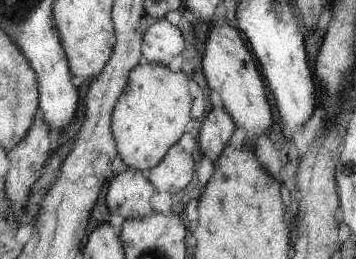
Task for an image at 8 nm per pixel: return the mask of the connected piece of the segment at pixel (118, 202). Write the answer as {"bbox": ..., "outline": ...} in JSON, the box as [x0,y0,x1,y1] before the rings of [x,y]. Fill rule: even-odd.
{"bbox":[106,167,156,220],"outline":[[[128,167],[128,170],[110,180],[106,204],[111,214],[120,214],[125,220],[140,220],[154,214],[152,198],[156,192],[156,186],[144,178],[142,171]]]}

